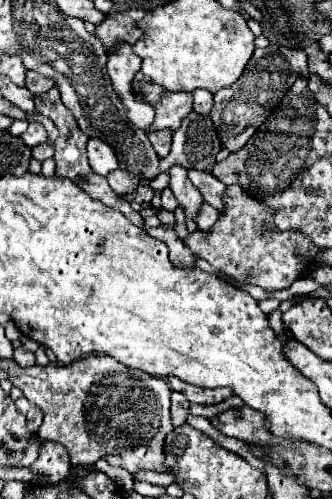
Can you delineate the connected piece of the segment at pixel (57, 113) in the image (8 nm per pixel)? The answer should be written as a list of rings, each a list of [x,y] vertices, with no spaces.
[[[51,88],[49,92],[45,92],[45,94],[41,94],[41,96],[35,96],[35,108],[37,108],[39,114],[51,118],[51,120],[55,122],[57,130],[59,130],[59,136],[57,136],[57,140],[55,140],[55,156],[53,156],[55,166],[57,166],[57,168],[55,168],[55,174],[61,176],[61,178],[69,178],[69,180],[75,182],[83,192],[87,192],[91,198],[103,202],[105,206],[121,210],[135,226],[139,226],[139,228],[143,228],[143,230],[153,230],[153,228],[147,228],[147,226],[145,226],[145,220],[141,218],[141,214],[135,212],[135,210],[131,208],[131,204],[129,204],[125,198],[121,198],[117,192],[111,190],[111,186],[107,184],[107,178],[105,178],[105,176],[99,176],[99,174],[95,174],[95,172],[91,170],[91,166],[89,166],[89,162],[87,162],[87,150],[85,150],[85,144],[87,144],[89,138],[87,138],[87,134],[83,134],[83,132],[79,130],[79,126],[77,126],[77,122],[75,122],[75,116],[73,116],[71,110],[67,110],[65,104],[61,102],[59,90],[57,90],[57,88]]]

